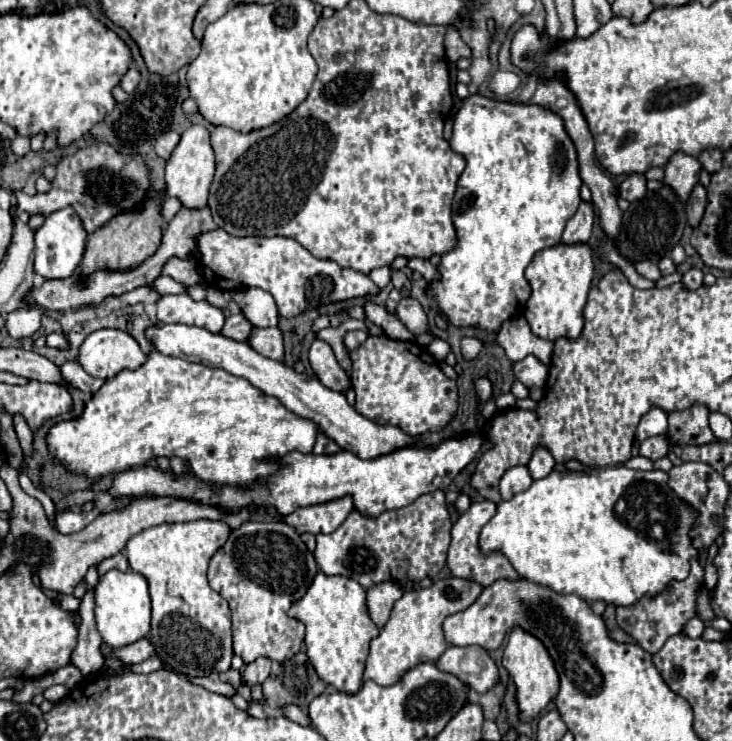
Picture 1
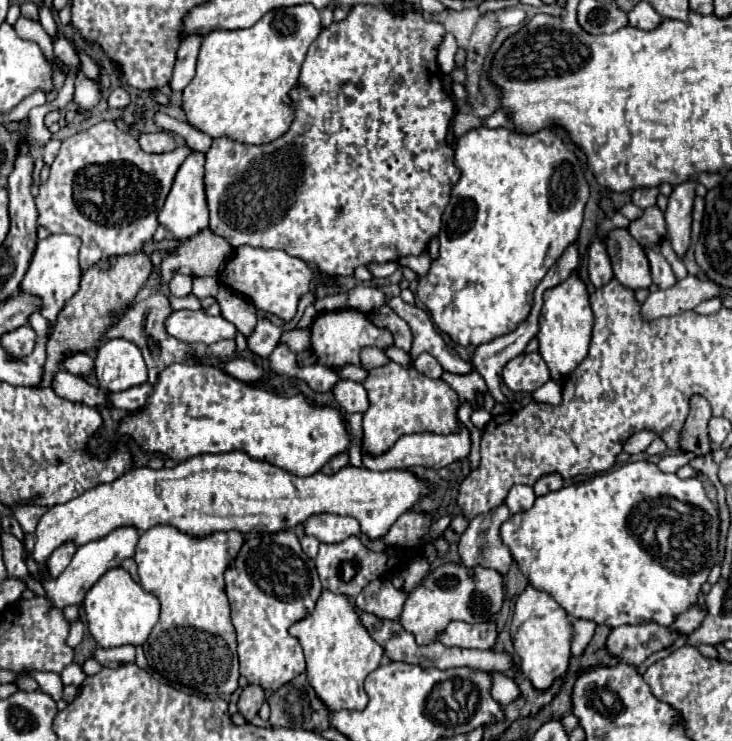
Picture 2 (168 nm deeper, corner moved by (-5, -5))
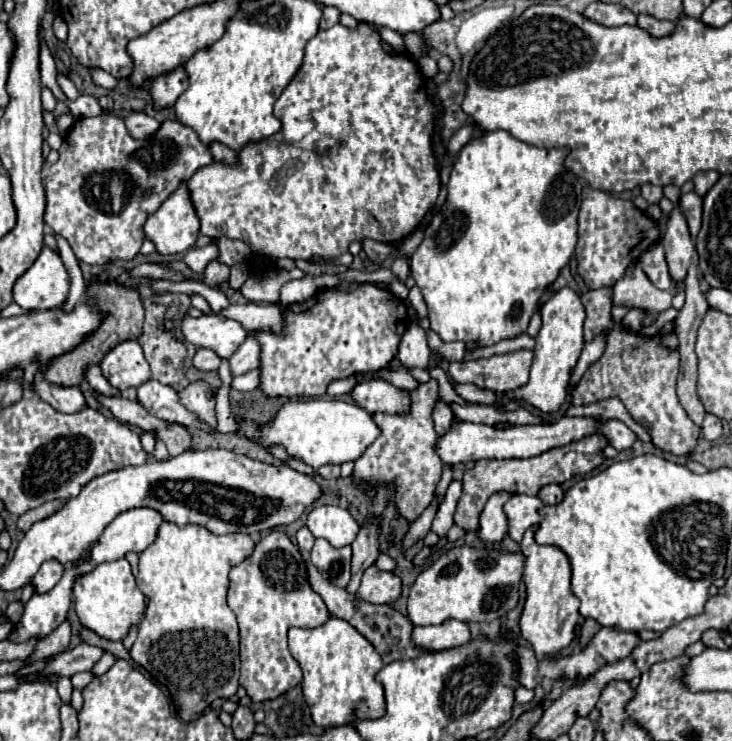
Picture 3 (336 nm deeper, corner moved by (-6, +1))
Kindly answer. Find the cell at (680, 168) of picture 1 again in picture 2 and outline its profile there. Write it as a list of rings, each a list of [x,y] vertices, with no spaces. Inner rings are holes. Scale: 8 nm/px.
[[[689,180],[673,188],[673,194],[669,196],[669,206],[665,210],[667,236],[669,236],[671,248],[679,258],[683,258],[689,248],[693,198],[695,198],[695,180]]]

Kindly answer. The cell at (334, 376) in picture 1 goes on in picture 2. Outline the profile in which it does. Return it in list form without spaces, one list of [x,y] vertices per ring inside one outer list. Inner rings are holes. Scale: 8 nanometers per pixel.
[[[339,380],[339,382],[335,384],[335,388],[333,388],[333,394],[335,394],[341,410],[345,410],[345,414],[367,412],[367,408],[369,408],[367,390],[365,390],[363,384],[359,384],[359,382]]]

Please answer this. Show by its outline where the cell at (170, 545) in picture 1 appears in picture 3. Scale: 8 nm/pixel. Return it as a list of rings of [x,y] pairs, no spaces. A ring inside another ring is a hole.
[[[162,522],[156,540],[139,554],[139,572],[135,577],[142,594],[148,598],[146,618],[138,628],[138,640],[130,648],[130,656],[146,668],[156,682],[164,684],[178,704],[184,722],[200,716],[214,700],[230,698],[238,690],[240,678],[239,628],[234,612],[226,604],[228,572],[240,564],[254,548],[248,534],[214,536],[200,526],[176,526]]]

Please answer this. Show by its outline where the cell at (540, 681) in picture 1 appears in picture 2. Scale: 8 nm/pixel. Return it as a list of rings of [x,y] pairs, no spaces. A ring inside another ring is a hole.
[[[531,584],[519,594],[515,602],[515,614],[511,622],[511,638],[515,652],[521,662],[519,668],[533,682],[537,690],[547,690],[555,678],[565,676],[569,666],[569,644],[571,644],[571,622],[567,620],[567,612],[543,590],[533,588]]]

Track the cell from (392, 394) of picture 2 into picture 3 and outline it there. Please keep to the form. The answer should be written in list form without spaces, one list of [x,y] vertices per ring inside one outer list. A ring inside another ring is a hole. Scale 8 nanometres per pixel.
[[[430,378],[428,382],[418,382],[418,388],[406,390],[410,398],[408,414],[372,414],[380,436],[364,450],[364,454],[354,462],[354,478],[364,482],[364,488],[372,482],[396,482],[396,506],[406,520],[416,520],[422,510],[434,498],[434,488],[442,474],[442,460],[434,452],[436,430],[432,412],[440,400],[438,382]]]

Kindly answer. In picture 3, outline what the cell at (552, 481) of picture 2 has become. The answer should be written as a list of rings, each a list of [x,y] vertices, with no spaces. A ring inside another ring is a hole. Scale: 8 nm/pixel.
[[[548,484],[548,486],[540,488],[538,496],[540,496],[540,500],[544,504],[558,504],[562,500],[562,496],[564,496],[564,490],[558,484]]]

